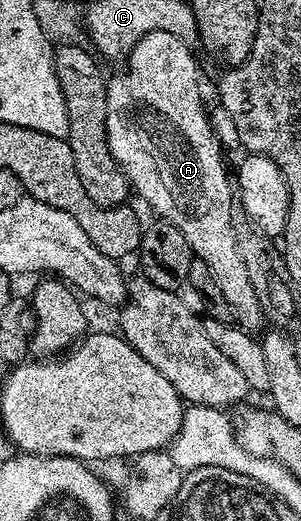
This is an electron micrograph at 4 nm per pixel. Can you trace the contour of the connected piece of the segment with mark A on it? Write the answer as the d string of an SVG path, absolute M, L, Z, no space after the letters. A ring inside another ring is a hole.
M167 31L146 33L125 59L127 70L113 76L107 82L107 138L113 159L125 171L134 196L140 197L162 220L173 223L185 239L189 239L192 254L209 267L213 283L221 295L225 295L229 307L233 307L235 321L240 329L259 331L264 328L264 312L257 294L249 283L248 272L239 247L237 226L231 222L233 205L233 181L227 178L223 166L223 153L219 141L211 130L207 109L203 106L203 93L199 90L199 65L191 54L188 42Z

